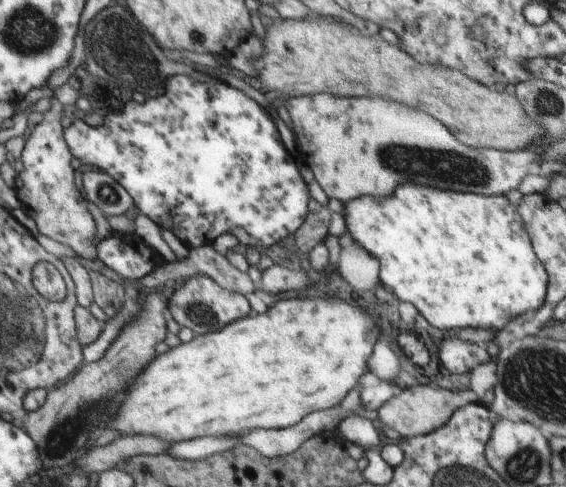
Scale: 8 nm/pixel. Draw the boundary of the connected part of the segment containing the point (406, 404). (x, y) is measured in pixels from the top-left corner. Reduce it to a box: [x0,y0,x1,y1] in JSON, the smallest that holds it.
[377,385,481,438]

